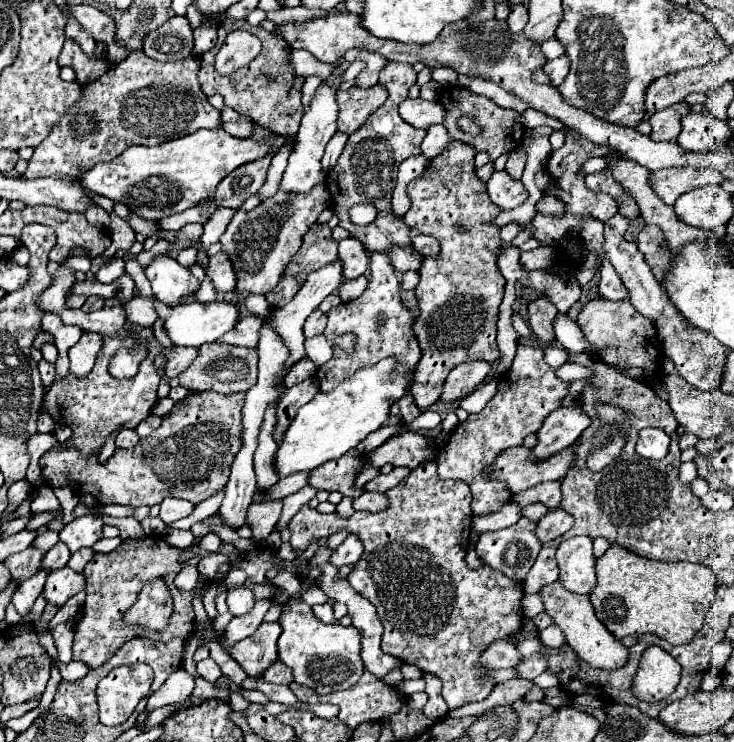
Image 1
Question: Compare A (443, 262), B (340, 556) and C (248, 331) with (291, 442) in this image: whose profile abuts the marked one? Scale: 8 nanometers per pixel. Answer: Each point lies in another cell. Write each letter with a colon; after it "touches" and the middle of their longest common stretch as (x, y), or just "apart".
A: touches (412, 379)
B: apart
C: apart

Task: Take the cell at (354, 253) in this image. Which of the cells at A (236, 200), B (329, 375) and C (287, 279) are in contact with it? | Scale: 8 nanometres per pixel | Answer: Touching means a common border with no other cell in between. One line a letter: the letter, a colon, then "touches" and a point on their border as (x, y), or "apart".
A: apart
B: touches (368, 260)
C: touches (337, 250)

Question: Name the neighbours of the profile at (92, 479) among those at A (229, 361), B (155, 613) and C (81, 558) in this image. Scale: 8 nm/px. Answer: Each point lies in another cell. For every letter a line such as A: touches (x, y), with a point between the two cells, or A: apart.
A: touches (217, 392)
B: apart
C: apart

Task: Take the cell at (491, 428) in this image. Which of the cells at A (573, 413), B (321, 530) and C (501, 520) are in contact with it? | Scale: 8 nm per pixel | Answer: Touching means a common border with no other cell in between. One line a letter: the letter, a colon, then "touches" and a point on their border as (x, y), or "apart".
A: touches (546, 416)
B: touches (455, 479)
C: touches (492, 512)

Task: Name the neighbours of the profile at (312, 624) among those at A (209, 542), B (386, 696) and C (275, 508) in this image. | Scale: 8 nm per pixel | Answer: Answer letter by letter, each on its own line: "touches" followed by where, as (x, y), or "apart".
A: apart
B: touches (330, 692)
C: apart

